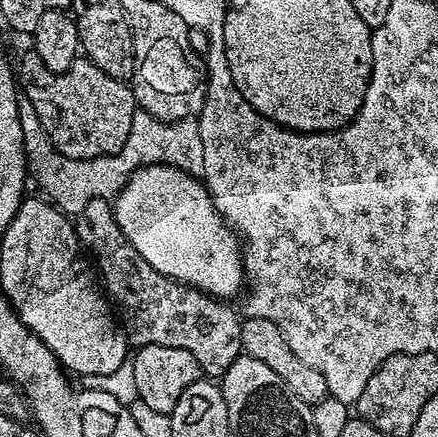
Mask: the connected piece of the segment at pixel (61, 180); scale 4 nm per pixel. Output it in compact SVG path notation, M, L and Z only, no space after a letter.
M19 97L18 119L22 129L22 144L26 148L26 165L29 173L38 181L43 195L53 202L63 214L77 216L93 198L113 199L124 188L126 181L141 166L151 166L164 162L184 172L201 176L204 172L204 144L200 141L198 123L194 118L185 118L179 122L161 122L156 116L141 108L135 109L132 116L132 132L124 140L124 148L118 154L109 154L99 158L69 158L54 149L32 108L32 100Z

